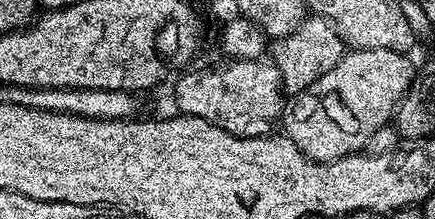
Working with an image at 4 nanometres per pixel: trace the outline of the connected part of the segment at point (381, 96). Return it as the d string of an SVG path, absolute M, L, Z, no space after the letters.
M382 48L346 51L323 78L303 89L294 99L297 101L289 117L288 112L284 117L284 135L318 164L360 153L368 145L371 134L394 119L398 104L412 86L415 64L409 58L404 52Z

